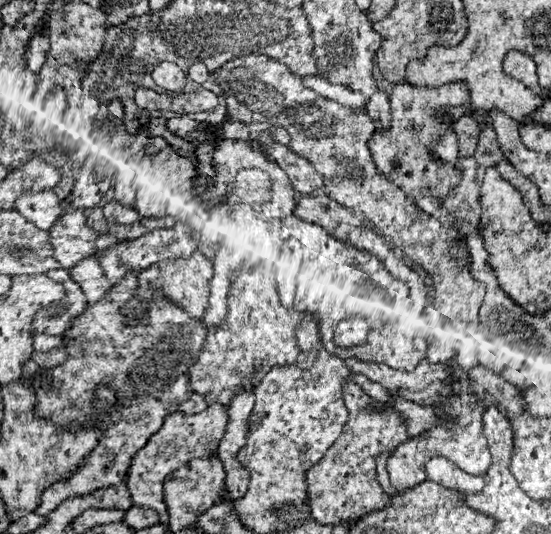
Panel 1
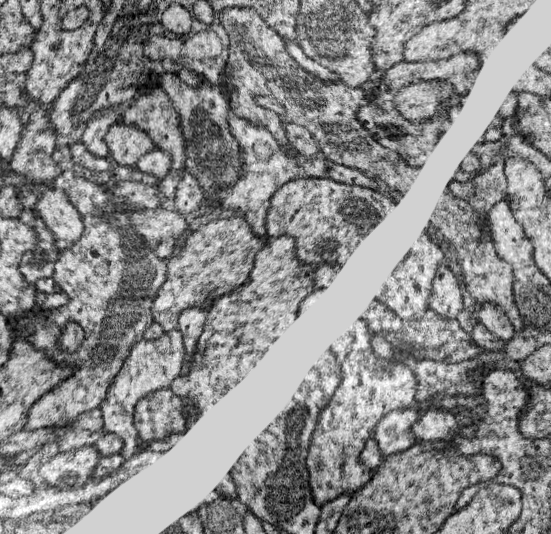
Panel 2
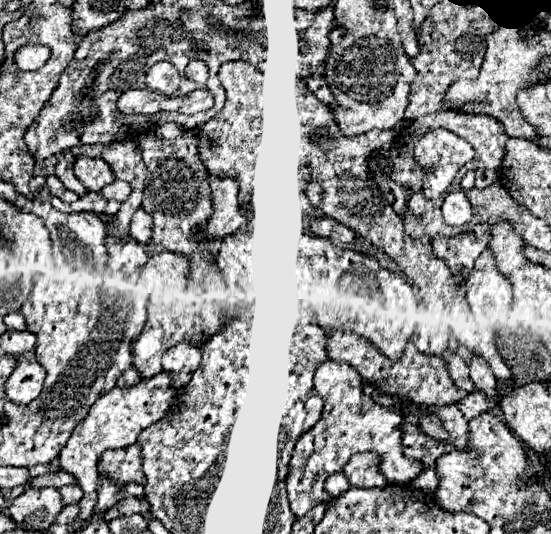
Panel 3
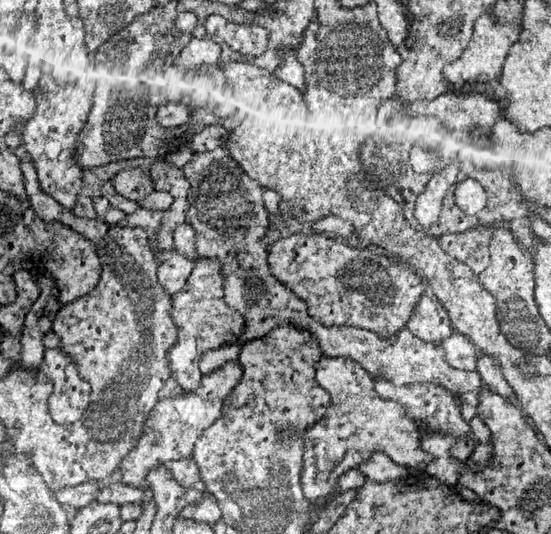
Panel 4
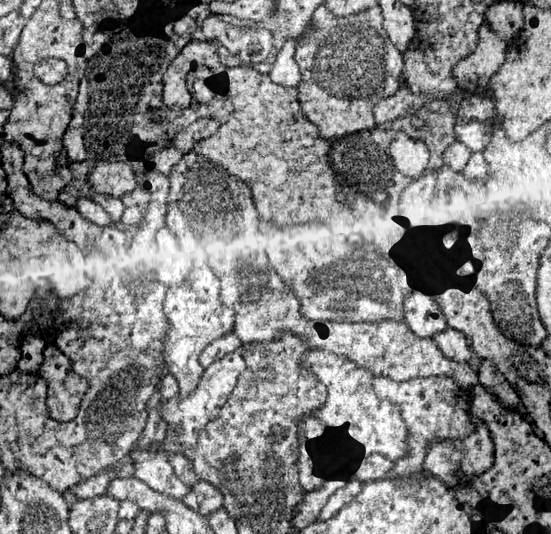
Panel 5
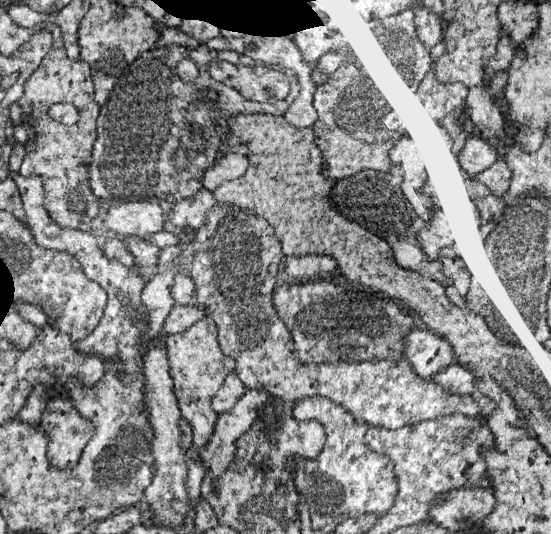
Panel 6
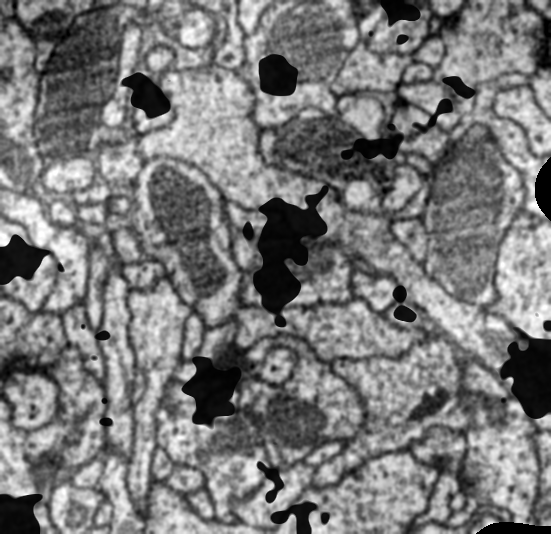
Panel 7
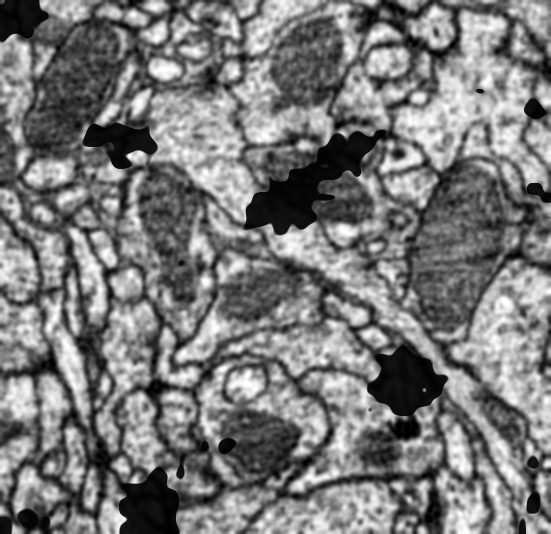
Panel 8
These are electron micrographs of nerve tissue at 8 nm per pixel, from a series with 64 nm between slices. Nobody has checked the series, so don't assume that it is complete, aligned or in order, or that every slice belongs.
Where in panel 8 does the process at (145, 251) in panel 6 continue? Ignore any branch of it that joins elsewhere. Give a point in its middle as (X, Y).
(86, 218)

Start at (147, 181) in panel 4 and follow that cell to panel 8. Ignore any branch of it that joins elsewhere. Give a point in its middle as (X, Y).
(44, 174)

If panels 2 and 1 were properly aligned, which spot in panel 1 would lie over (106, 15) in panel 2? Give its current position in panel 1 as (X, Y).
(89, 55)

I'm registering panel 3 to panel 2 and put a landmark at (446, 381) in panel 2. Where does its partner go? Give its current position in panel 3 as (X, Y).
(427, 425)

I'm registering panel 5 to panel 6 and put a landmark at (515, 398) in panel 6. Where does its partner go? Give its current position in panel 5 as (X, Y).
(519, 393)

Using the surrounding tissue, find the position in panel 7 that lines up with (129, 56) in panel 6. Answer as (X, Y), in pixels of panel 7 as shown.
(72, 15)

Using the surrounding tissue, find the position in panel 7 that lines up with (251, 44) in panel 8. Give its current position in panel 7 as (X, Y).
(246, 23)

